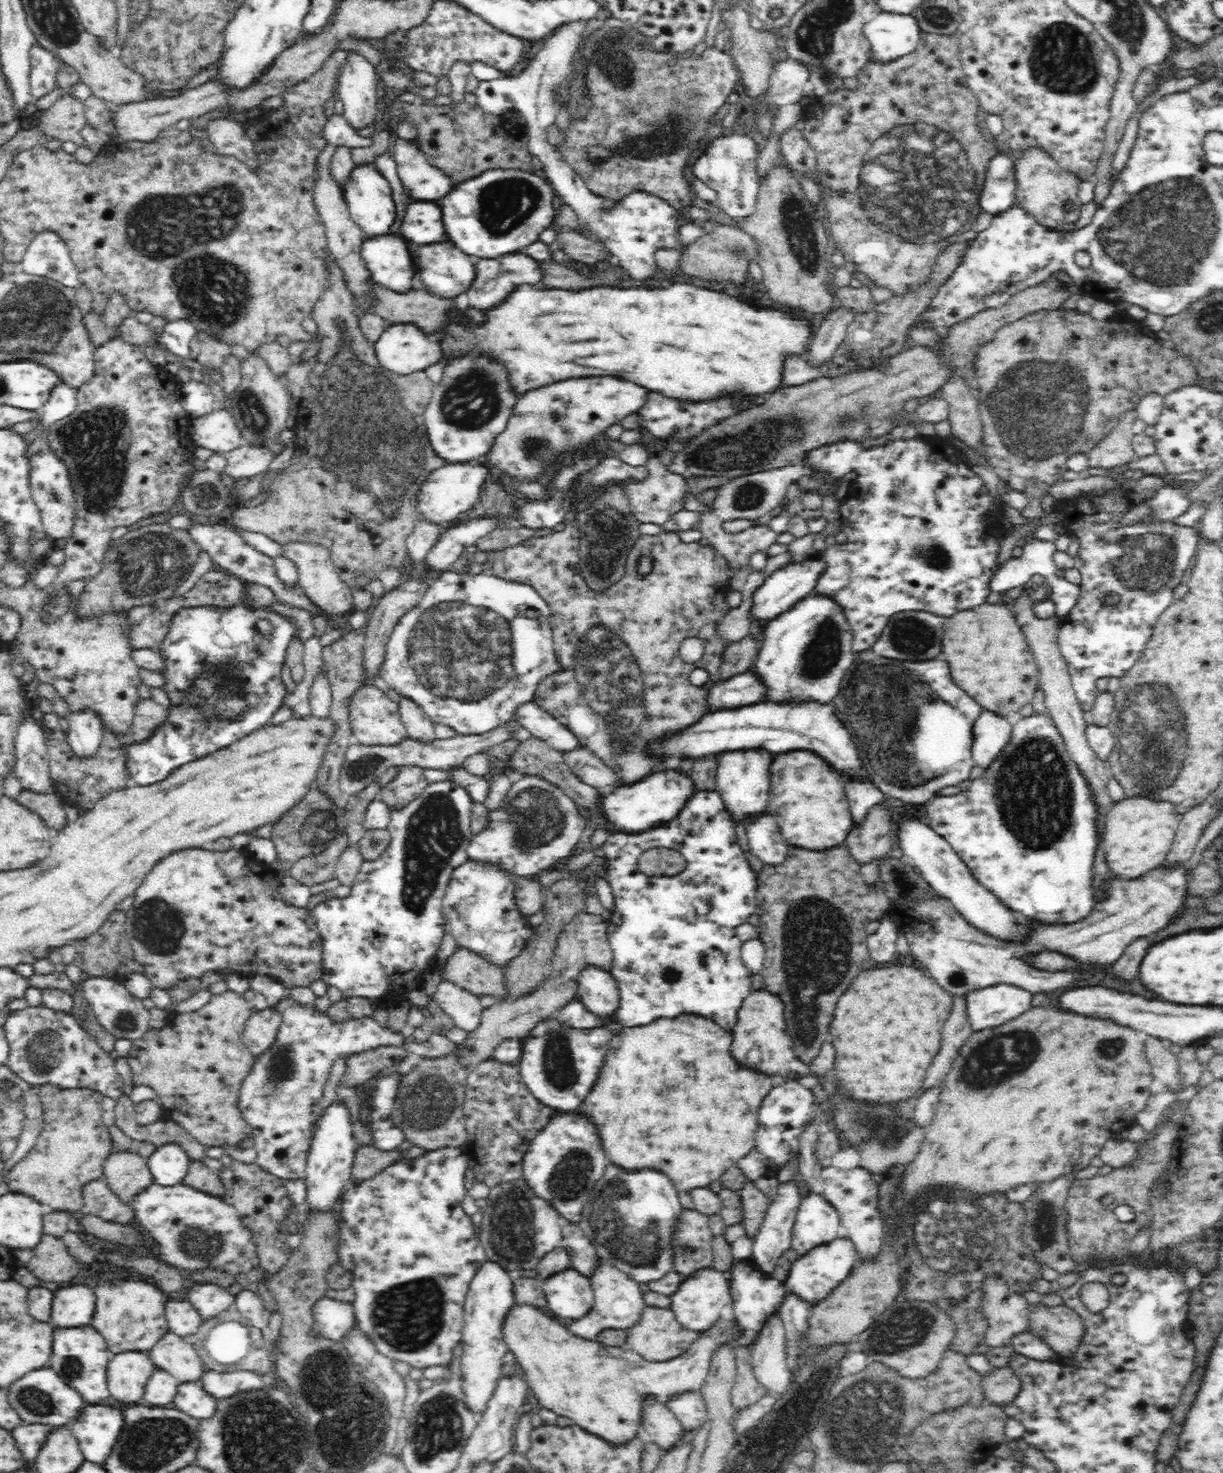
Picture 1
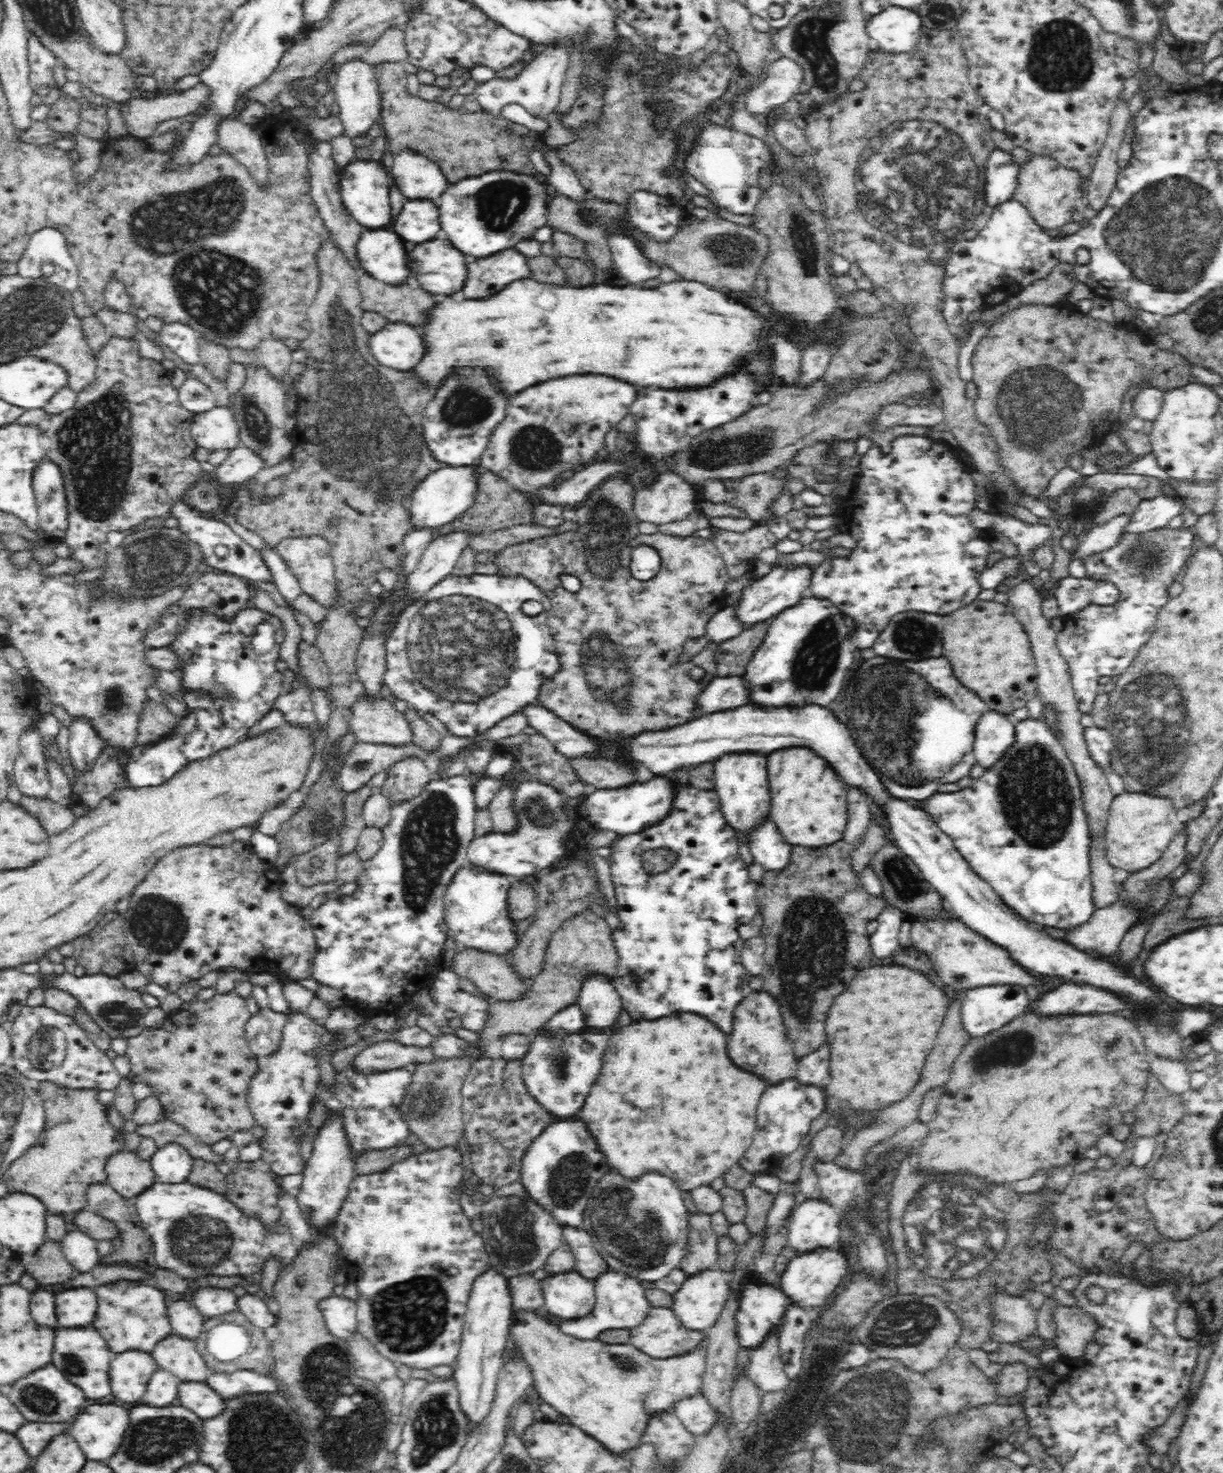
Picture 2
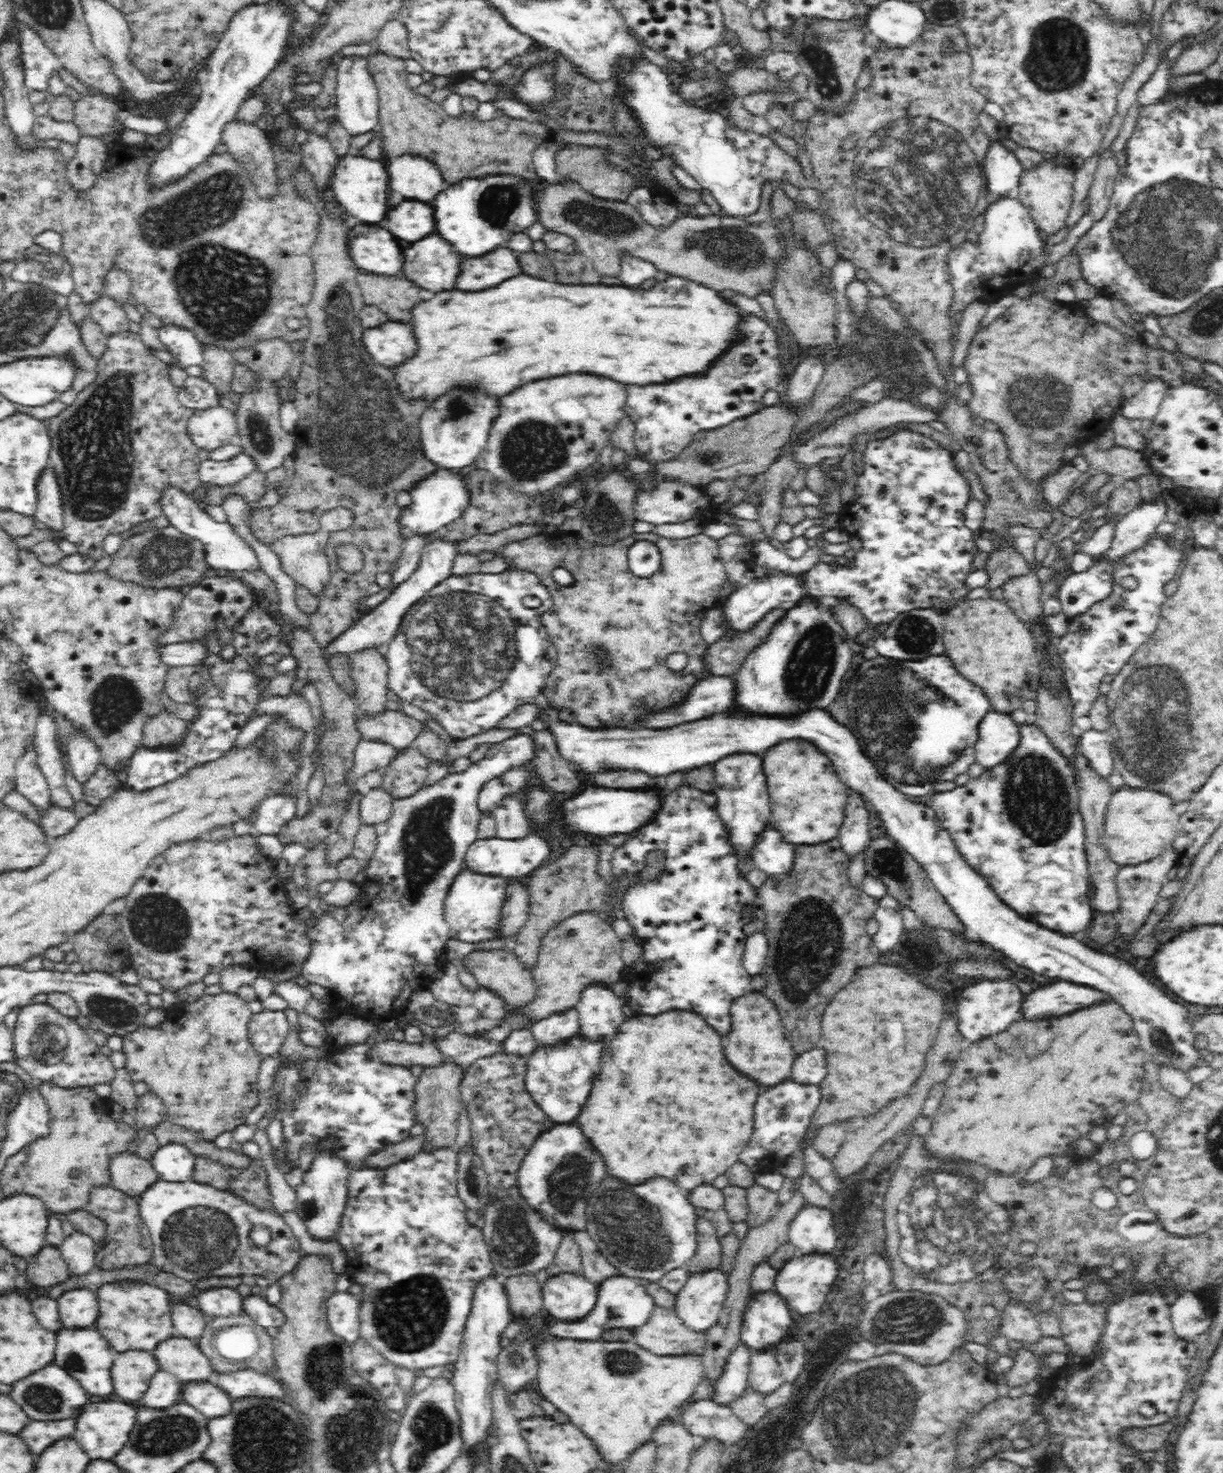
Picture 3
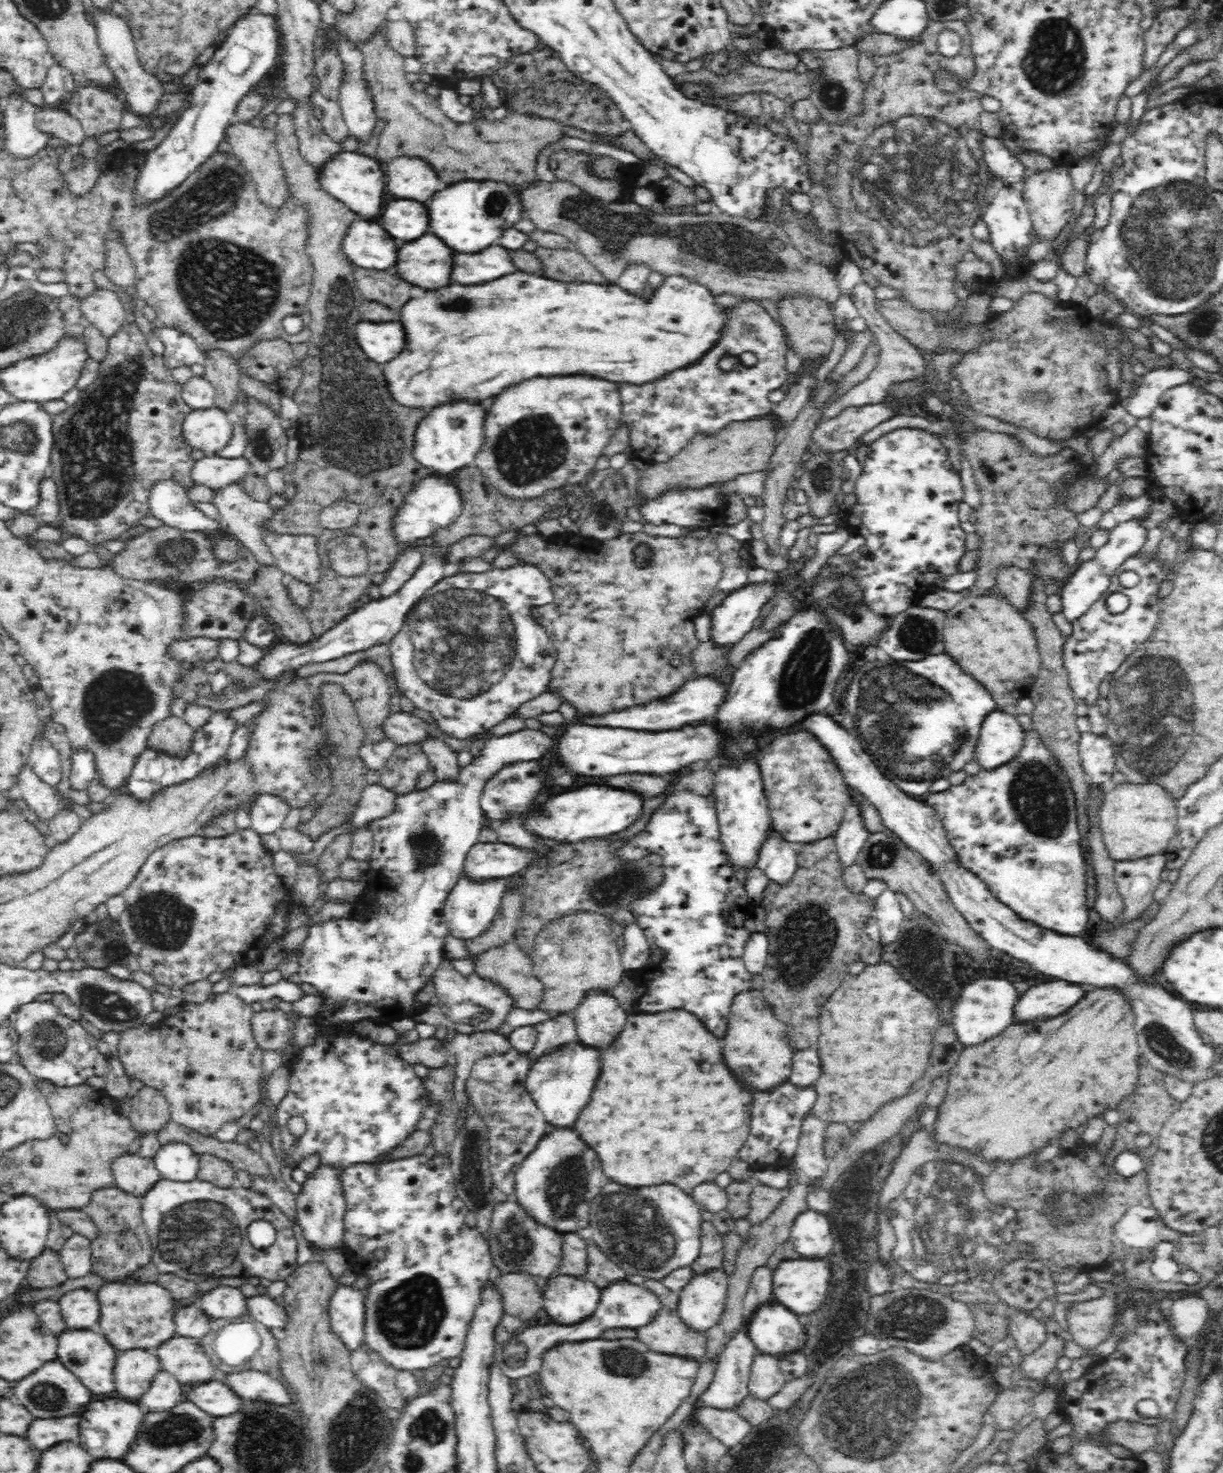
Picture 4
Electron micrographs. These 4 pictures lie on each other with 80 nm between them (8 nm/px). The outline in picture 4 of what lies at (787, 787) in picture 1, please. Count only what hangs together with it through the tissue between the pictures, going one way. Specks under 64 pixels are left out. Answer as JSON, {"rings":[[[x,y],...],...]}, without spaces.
{"rings":[[[808,730],[780,734],[754,754],[772,816],[772,830],[787,842],[812,843],[834,835],[844,819],[850,788],[826,746]]]}

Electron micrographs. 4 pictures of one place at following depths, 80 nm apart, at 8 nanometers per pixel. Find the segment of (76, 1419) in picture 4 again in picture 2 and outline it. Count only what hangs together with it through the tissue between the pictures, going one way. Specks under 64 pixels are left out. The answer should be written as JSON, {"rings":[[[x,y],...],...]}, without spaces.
{"rings":[[[29,1422],[15,1434],[30,1456],[42,1454],[54,1436],[60,1436],[72,1428],[70,1422]]]}

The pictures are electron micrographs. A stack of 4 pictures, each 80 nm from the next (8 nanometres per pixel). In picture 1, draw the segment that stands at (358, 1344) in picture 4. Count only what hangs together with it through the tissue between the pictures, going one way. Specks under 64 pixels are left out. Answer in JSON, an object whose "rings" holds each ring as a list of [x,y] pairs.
{"rings":[[[322,1298],[314,1306],[317,1328],[328,1338],[344,1340],[357,1328],[354,1305],[335,1298]]]}

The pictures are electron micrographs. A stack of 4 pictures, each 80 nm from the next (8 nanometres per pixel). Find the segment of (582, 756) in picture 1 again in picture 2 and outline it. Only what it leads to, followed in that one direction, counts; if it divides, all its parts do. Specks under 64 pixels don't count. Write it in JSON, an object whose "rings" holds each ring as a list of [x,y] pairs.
{"rings":[[[572,759],[571,765],[589,788],[619,789],[648,782],[655,777],[640,765],[622,764],[610,759]]]}

